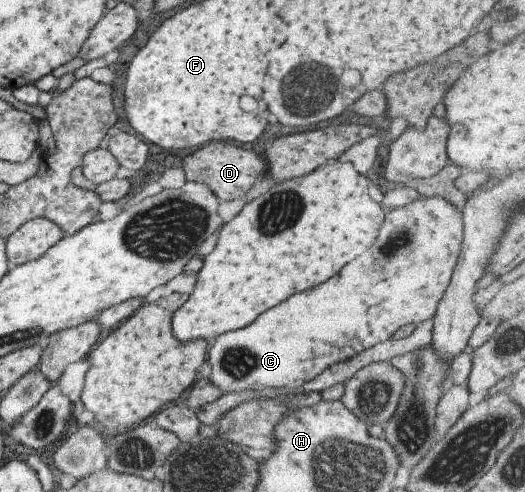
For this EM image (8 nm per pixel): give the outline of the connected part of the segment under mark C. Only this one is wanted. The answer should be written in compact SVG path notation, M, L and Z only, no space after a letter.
M421 197L401 208L395 208L393 211L389 211L384 215L383 223L377 231L377 237L375 241L371 243L371 247L359 257L359 259L353 259L351 263L347 263L341 271L337 271L337 275L329 277L327 281L323 281L321 285L309 289L309 291L301 291L301 293L295 293L291 295L291 299L285 299L283 303L277 303L275 307L267 309L265 313L261 313L253 323L249 323L247 327L239 329L239 331L231 331L225 334L219 335L219 337L213 339L207 348L206 361L209 362L208 381L213 383L214 387L222 393L235 393L235 392L247 392L254 396L260 394L272 394L274 389L297 389L301 387L303 383L311 381L314 377L317 377L323 371L327 369L329 365L337 363L337 361L347 361L349 357L357 355L359 351L379 343L379 341L385 341L389 339L393 333L397 332L397 329L404 327L405 325L417 324L426 319L433 318L436 313L437 305L440 303L442 296L445 294L447 287L449 286L453 269L455 268L462 243L462 217L461 211L457 207L453 207L453 203L449 203L447 199L441 199L441 197Z

